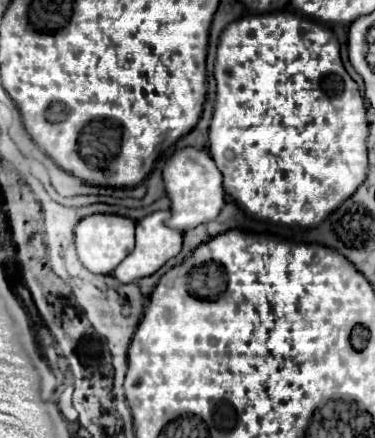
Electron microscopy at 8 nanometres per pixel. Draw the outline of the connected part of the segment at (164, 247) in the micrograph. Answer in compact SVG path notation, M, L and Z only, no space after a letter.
M155 211L137 223L137 233L135 233L137 245L113 271L115 279L119 279L121 283L133 283L137 279L149 277L181 251L181 233L175 229L169 229L167 219L169 219L169 211Z

